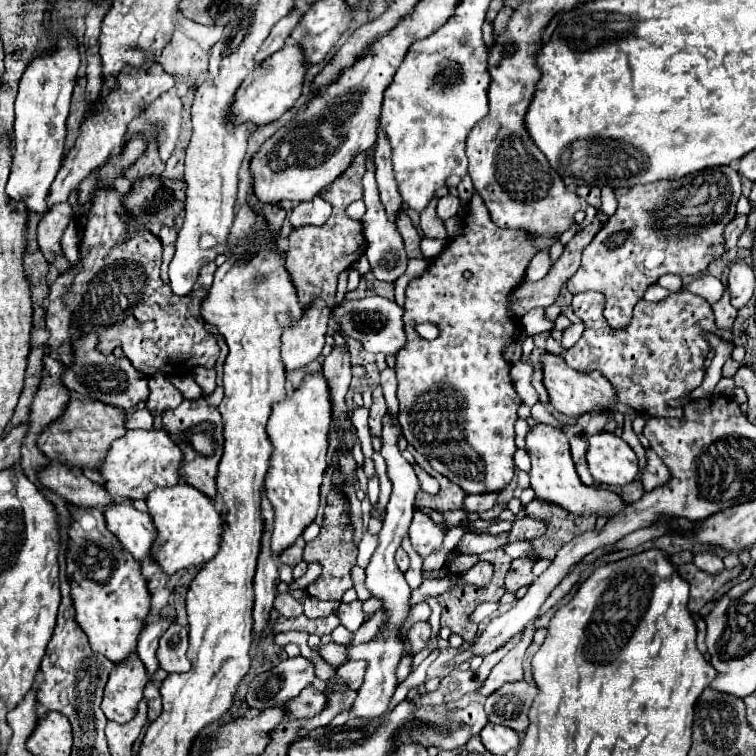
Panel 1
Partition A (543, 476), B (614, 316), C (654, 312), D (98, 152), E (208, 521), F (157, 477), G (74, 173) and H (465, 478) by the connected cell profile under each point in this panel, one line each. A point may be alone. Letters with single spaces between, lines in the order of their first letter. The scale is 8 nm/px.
A
B
C
D G
E
F
H

